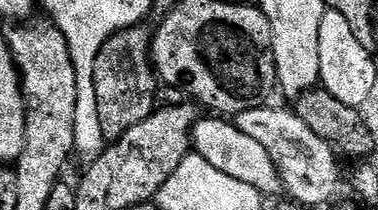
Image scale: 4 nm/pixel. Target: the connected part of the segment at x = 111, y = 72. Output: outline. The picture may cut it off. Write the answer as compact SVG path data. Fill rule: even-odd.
M136 26L118 32L101 50L95 71L97 114L101 117L104 141L118 142L133 126L145 122L157 108L157 80L149 67L152 29Z

